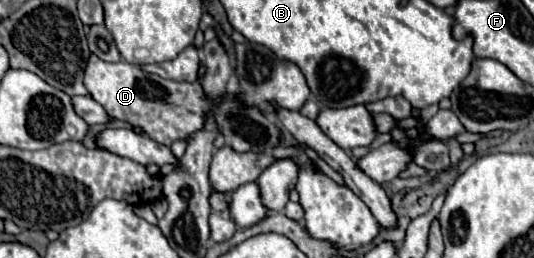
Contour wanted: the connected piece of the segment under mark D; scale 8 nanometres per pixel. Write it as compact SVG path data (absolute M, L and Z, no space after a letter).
M91 55L85 69L85 87L89 95L105 107L111 119L127 121L133 127L143 129L145 135L149 135L153 141L171 145L173 141L189 139L195 131L199 131L205 123L205 113L213 107L201 89L203 73L205 67L201 67L199 79L195 83L181 83L145 73L141 65L131 65L125 61L107 63L97 55Z

